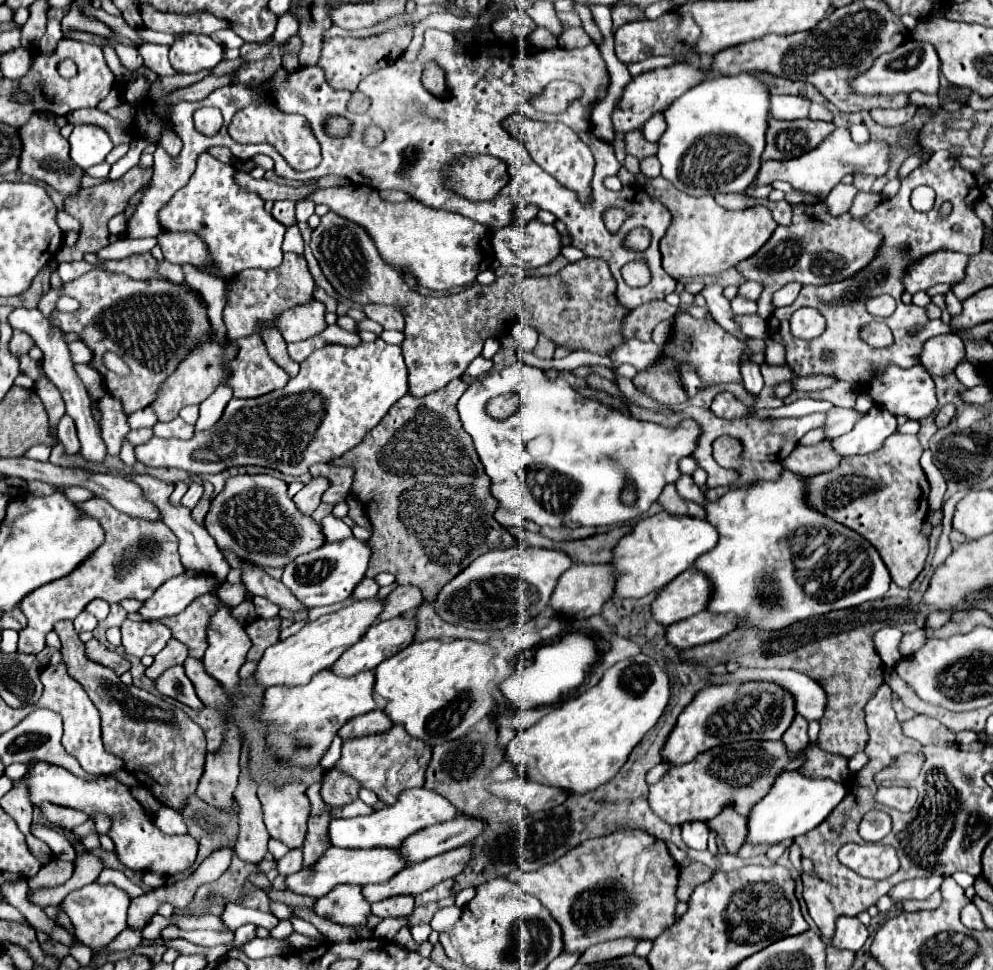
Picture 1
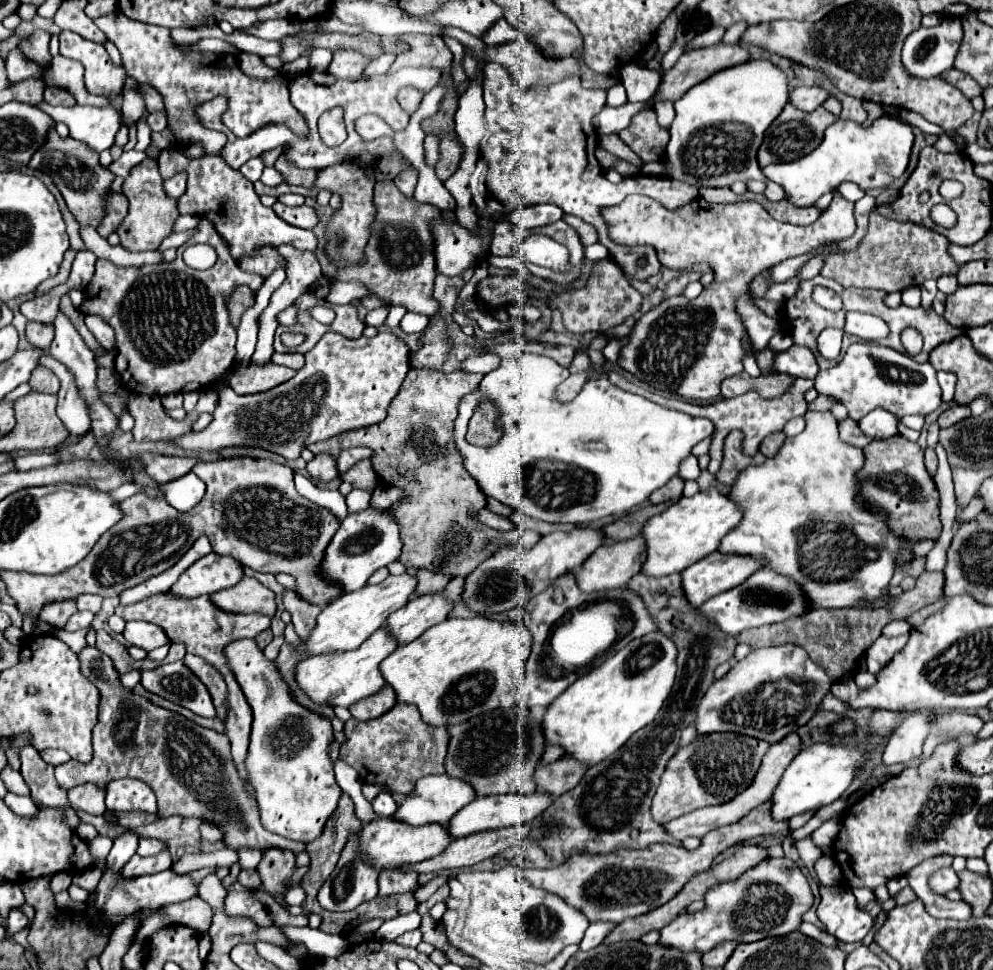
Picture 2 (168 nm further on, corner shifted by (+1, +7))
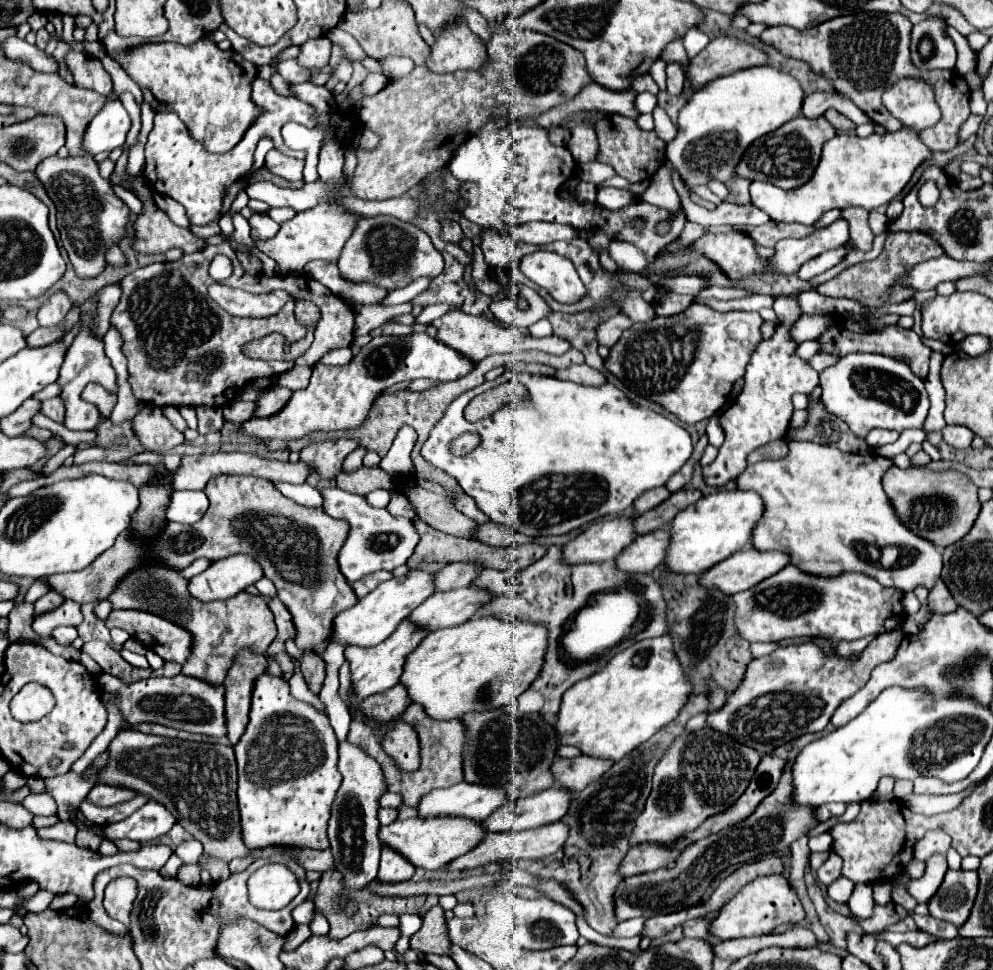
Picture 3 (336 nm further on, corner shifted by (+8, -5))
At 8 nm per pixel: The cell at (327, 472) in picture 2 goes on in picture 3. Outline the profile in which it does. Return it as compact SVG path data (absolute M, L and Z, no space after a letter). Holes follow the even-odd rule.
M338 439L326 443L312 443L300 451L300 459L312 467L312 473L334 481L340 473L344 457L358 447L356 439Z

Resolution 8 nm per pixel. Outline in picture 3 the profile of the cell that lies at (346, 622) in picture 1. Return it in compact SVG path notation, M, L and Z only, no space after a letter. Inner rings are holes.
M408 571L404 577L380 583L366 597L358 599L358 603L354 607L336 615L334 625L332 625L332 635L328 637L328 643L356 645L356 647L378 645L400 625L402 619L406 619L410 615L412 609L416 609L424 599L428 599L434 593L432 579L434 577L426 571Z

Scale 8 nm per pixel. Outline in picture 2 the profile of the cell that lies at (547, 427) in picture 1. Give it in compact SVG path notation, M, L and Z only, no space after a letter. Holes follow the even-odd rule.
M527 353L507 357L495 371L483 377L473 393L461 397L459 415L453 421L453 443L463 459L467 473L479 483L487 497L493 497L503 505L521 511L525 517L547 523L591 523L607 515L629 511L631 507L647 501L655 489L663 487L671 477L675 477L683 457L687 457L691 449L709 437L715 429L709 419L689 417L681 411L661 407L641 395L619 389L609 379L587 381L571 403L557 403L553 393L565 377L569 377L569 371L551 357ZM483 401L491 401L497 407L497 425L503 431L499 441L489 447L477 447L465 441L467 423L475 413L475 405L481 405Z

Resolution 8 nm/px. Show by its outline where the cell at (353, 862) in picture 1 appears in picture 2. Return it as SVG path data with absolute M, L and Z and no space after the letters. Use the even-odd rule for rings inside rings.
M377 817L369 823L365 823L363 829L359 831L359 839L361 839L365 859L369 863L373 863L377 869L397 867L397 865L413 865L423 859L431 859L431 857L439 855L441 851L445 851L445 847L453 841L451 833L441 823L425 823L419 827L411 827L409 823L393 819L393 817L391 819Z

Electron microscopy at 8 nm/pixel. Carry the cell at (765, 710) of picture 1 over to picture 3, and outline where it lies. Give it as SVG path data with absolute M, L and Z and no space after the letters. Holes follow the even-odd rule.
M898 631L880 633L860 653L860 661L856 661L854 665L836 659L836 655L826 657L820 651L820 647L816 647L814 643L778 647L770 655L760 657L760 659L752 659L752 663L748 663L744 679L740 681L740 687L736 687L732 693L728 693L726 703L718 711L708 711L706 725L712 727L714 731L720 731L722 735L728 735L728 737L732 737L732 739L756 749L760 755L770 755L776 747L780 747L784 743L790 743L792 739L798 739L798 737L802 737L806 733L824 731L824 727L830 723L830 717L832 717L834 709L844 699L852 697L856 691L860 691L866 685L866 681L870 679L872 669L876 665L884 663L884 661L892 661L894 659L900 641L902 641L902 635Z

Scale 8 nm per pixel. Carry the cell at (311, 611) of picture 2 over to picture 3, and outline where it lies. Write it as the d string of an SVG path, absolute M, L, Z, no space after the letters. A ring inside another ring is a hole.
M302 651L302 657L298 657L298 661L300 661L300 671L302 671L308 687L314 693L320 693L322 681L326 677L324 659L316 651Z

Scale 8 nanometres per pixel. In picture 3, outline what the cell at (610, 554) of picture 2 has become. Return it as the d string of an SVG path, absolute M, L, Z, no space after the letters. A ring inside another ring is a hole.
M658 529L654 533L636 537L614 561L616 569L628 575L652 573L664 559L664 551L668 547L668 533Z

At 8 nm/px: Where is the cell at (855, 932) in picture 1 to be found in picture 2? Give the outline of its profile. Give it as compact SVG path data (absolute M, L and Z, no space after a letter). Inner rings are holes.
M847 883L837 887L821 887L817 915L827 931L843 943L859 943L877 923L875 917L857 907L855 895Z

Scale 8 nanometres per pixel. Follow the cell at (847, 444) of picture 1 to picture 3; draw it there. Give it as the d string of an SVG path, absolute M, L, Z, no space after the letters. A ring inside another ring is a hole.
M872 429L868 435L866 435L866 443L874 449L886 445L886 443L892 443L898 439L898 433L896 431L886 431L886 429Z

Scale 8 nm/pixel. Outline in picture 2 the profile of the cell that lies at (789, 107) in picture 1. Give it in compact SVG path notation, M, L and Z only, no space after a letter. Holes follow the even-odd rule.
M797 87L791 91L791 103L801 111L815 111L827 97L829 93L823 87Z

